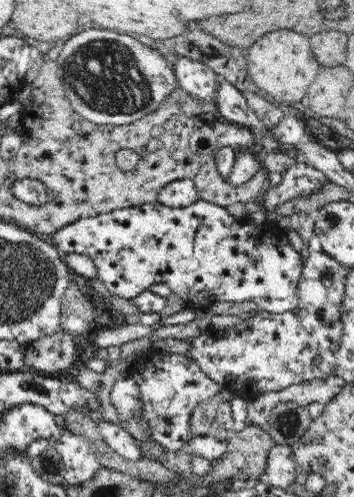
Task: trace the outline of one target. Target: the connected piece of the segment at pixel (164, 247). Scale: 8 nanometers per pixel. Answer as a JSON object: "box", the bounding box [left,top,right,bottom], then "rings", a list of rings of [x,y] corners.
{"box":[48,199,303,313],"rings":[[[198,199],[191,206],[168,207],[159,201],[139,206],[121,207],[94,217],[80,218],[57,230],[48,240],[64,254],[89,256],[99,270],[99,279],[118,297],[133,299],[151,286],[165,284],[179,296],[187,308],[210,308],[215,302],[251,301],[263,311],[287,313],[297,306],[297,286],[301,282],[303,262],[287,241],[286,232],[277,222],[253,227],[248,219],[235,220],[225,207]]]}

